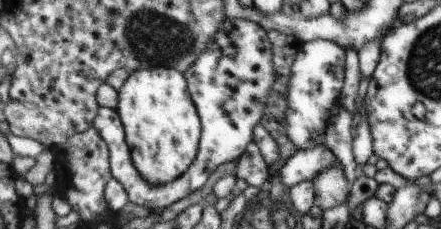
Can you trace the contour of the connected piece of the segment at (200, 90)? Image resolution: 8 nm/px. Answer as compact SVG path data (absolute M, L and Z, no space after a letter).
M229 18L224 20L220 26L220 30L216 32L213 42L209 43L208 47L197 57L193 66L184 72L189 94L200 116L202 131L196 159L191 163L188 170L172 183L152 185L145 182L144 177L133 164L131 151L125 140L124 126L116 109L110 109L109 107L99 108L99 114L97 114L93 126L108 143L108 148L111 150L111 171L123 185L125 192L128 194L129 201L145 206L145 208L151 209L154 212L160 212L170 204L173 204L173 202L177 202L181 198L189 196L195 190L201 189L217 166L221 166L224 162L238 160L249 146L249 143L253 141L254 126L264 117L268 96L270 95L271 88L273 88L273 82L275 82L276 68L273 64L273 55L272 44L268 39L268 32L260 24L253 21L244 22Z

